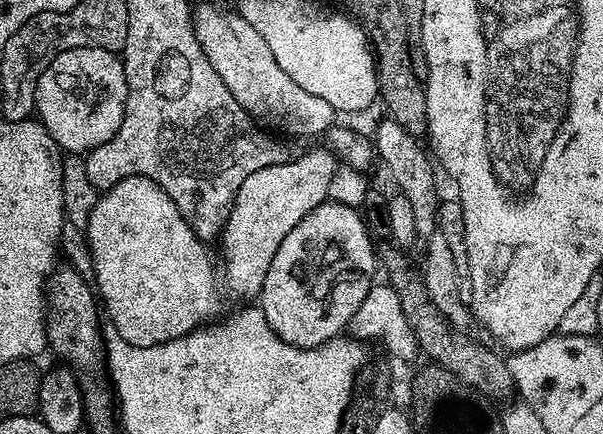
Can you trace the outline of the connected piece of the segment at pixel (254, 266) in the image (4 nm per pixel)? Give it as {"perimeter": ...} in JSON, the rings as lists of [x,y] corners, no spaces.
{"perimeter":[[[323,148],[310,150],[303,158],[294,156],[279,166],[252,172],[252,176],[240,184],[230,208],[230,217],[226,219],[226,226],[220,235],[222,266],[217,266],[210,259],[210,250],[206,247],[209,245],[192,232],[184,216],[180,216],[176,204],[172,204],[160,184],[151,178],[139,174],[128,176],[105,191],[92,208],[84,238],[94,258],[92,278],[105,313],[106,310],[110,313],[113,333],[124,336],[124,340],[133,346],[159,346],[191,334],[203,324],[225,315],[231,309],[230,302],[245,303],[257,299],[262,292],[264,276],[268,276],[268,264],[272,264],[272,256],[276,256],[276,248],[280,248],[284,236],[288,236],[288,232],[292,232],[292,228],[296,228],[308,212],[327,201],[329,185],[339,165],[339,159],[329,149]]]}

